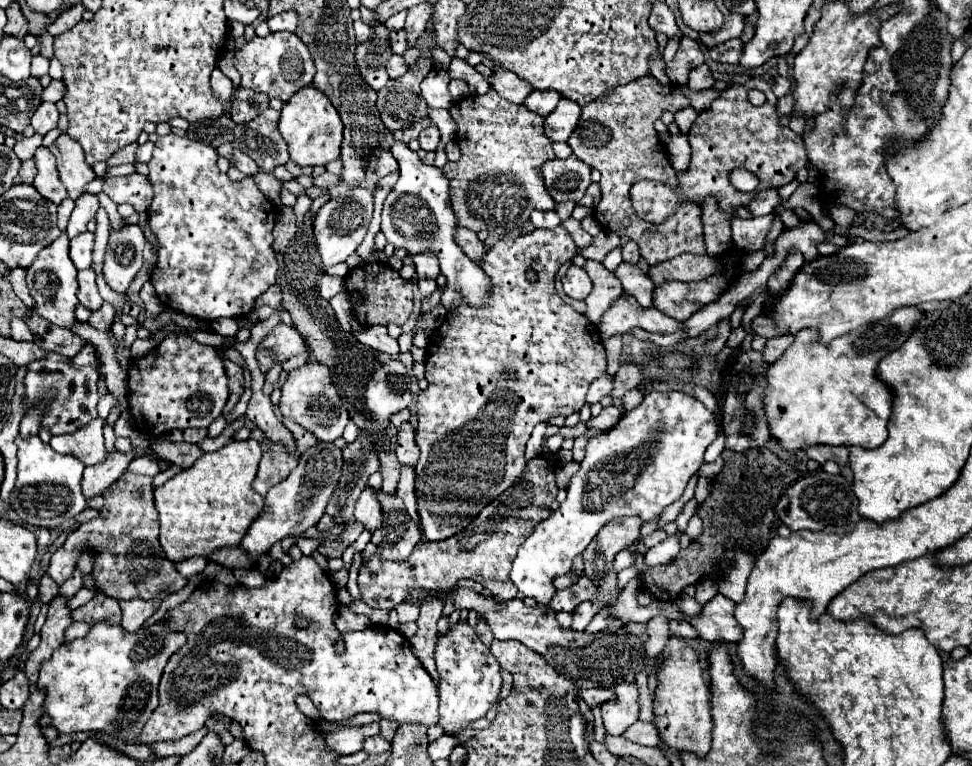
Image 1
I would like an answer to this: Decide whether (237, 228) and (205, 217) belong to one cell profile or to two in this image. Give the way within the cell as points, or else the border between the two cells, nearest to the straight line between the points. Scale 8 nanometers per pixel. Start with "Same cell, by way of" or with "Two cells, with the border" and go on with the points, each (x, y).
Same cell, by way of (225, 234)

